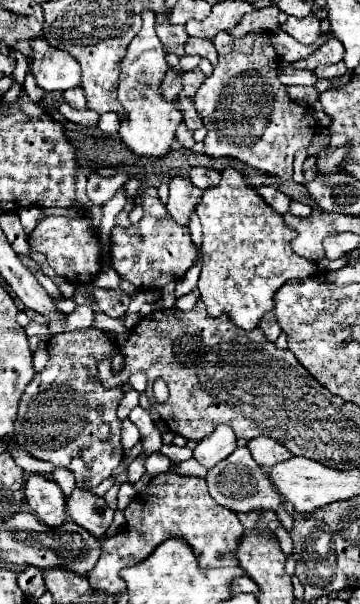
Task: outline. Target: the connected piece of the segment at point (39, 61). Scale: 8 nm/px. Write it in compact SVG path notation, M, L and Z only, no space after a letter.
M44 38L32 40L32 50L32 72L42 90L64 92L82 84L82 70L74 56L52 48Z

